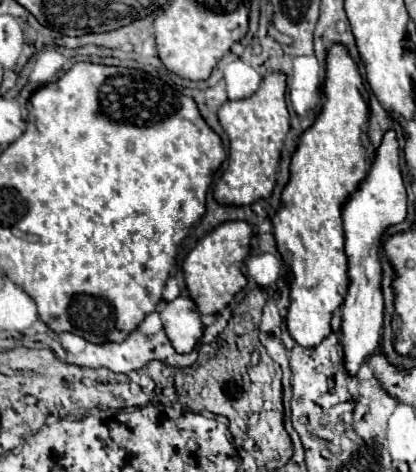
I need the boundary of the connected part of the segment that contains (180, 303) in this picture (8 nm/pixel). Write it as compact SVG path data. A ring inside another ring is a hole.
M179 295L165 303L159 315L173 349L177 353L191 353L203 337L201 315L197 313L195 303L187 295Z

